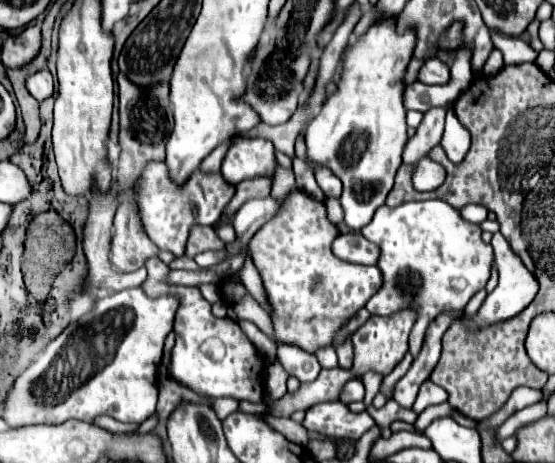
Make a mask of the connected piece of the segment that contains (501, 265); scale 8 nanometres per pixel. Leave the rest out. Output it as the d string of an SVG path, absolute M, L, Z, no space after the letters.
M496 232L492 236L492 248L494 248L494 262L500 270L500 282L498 286L486 296L484 304L480 306L480 310L476 314L464 314L462 318L462 324L468 332L478 332L478 330L484 330L488 326L494 326L498 322L504 322L504 320L510 320L514 318L516 314L520 314L536 296L538 292L538 282L534 282L534 276L522 266L520 258L516 254L512 254L508 242L504 240L504 236L500 232Z

